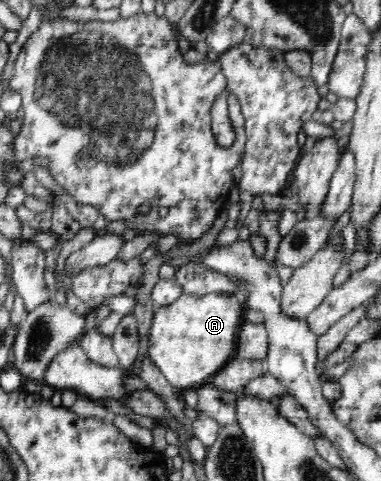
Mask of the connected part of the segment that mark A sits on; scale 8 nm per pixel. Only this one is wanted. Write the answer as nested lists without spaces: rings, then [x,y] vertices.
[[[182,293],[172,304],[160,307],[154,312],[147,351],[172,386],[177,389],[202,386],[220,371],[222,366],[235,359],[236,334],[245,320],[243,317],[246,309],[246,304],[236,294],[208,293],[200,296]]]

